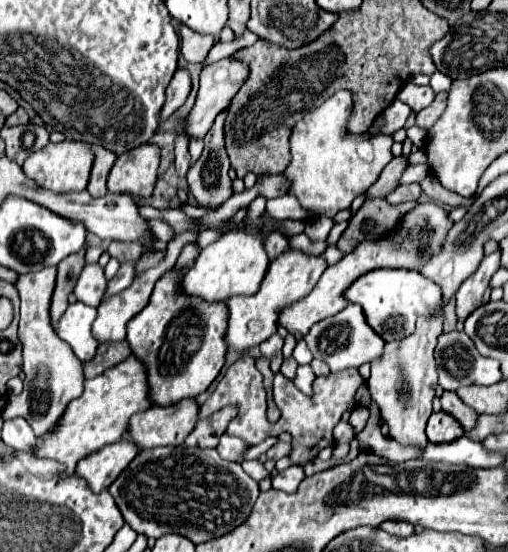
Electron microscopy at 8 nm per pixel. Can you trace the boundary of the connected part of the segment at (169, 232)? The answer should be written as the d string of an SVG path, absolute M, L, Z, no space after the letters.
M151 218L149 226L153 226L153 238L157 238L157 244L153 242L153 246L143 246L143 254L149 254L149 250L165 250L165 246L173 240L175 230L163 220L163 218Z

